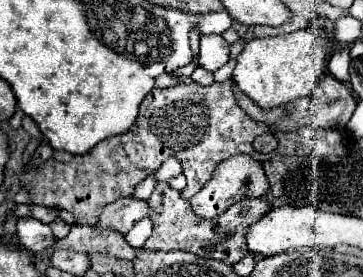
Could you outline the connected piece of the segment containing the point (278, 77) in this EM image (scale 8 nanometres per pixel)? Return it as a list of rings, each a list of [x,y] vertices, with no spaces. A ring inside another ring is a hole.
[[[297,30],[273,38],[253,38],[245,44],[233,70],[233,80],[239,90],[247,94],[261,108],[273,108],[313,92],[317,80],[325,74],[329,48],[325,40],[313,30]]]

